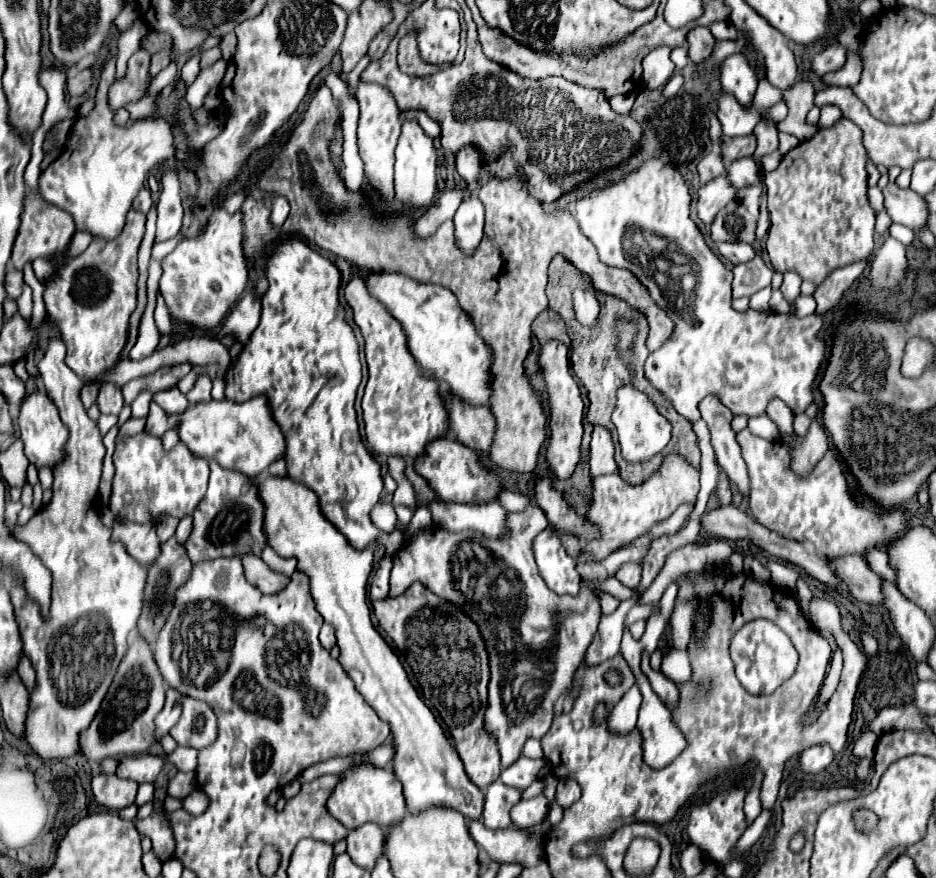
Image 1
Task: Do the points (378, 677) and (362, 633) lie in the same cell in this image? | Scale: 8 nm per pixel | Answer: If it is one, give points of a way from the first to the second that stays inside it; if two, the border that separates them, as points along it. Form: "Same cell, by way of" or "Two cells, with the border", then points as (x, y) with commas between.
Same cell, by way of (369, 655)

